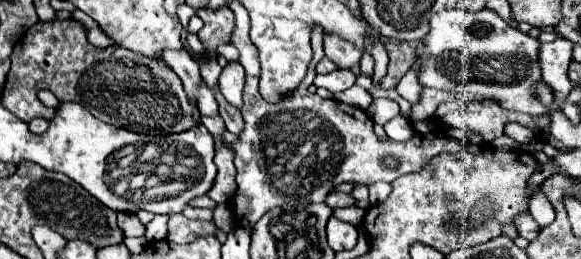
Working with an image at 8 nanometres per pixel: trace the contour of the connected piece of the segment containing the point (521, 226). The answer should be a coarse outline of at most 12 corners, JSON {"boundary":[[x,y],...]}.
{"boundary":[[528,211],[514,219],[518,235],[536,239],[540,225]]}

